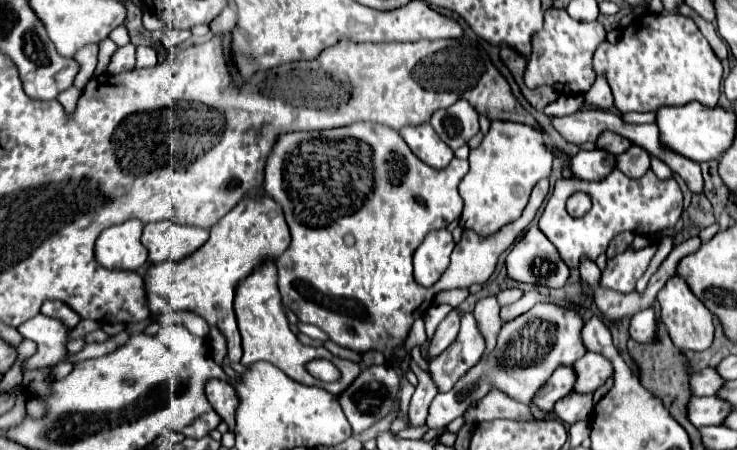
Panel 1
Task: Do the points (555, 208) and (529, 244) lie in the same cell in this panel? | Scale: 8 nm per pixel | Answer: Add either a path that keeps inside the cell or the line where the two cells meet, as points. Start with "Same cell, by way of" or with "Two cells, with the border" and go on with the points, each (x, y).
Two cells, with the border (538, 225), (549, 239), (549, 242), (555, 246), (563, 262), (570, 269)

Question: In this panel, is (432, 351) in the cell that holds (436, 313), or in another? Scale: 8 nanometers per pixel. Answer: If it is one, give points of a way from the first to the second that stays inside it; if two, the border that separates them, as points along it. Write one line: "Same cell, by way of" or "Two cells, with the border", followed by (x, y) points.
Two cells, with the border (431, 341), (439, 324), (454, 309)

